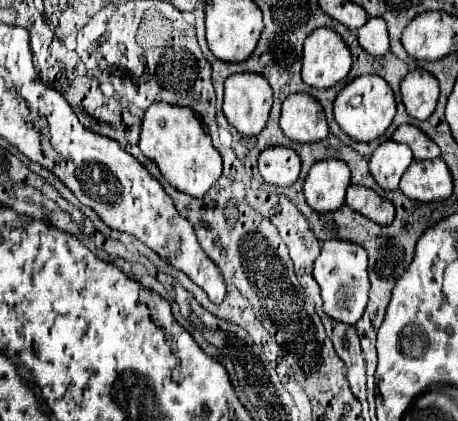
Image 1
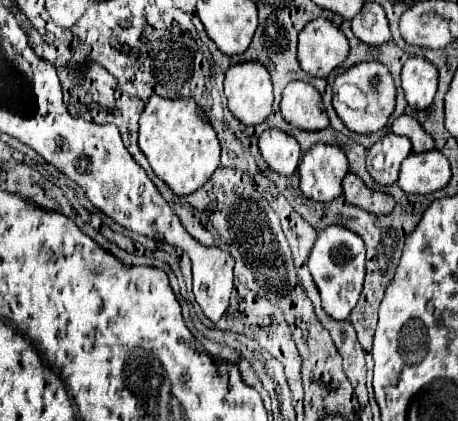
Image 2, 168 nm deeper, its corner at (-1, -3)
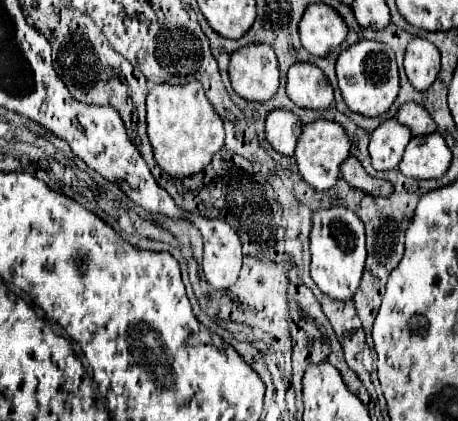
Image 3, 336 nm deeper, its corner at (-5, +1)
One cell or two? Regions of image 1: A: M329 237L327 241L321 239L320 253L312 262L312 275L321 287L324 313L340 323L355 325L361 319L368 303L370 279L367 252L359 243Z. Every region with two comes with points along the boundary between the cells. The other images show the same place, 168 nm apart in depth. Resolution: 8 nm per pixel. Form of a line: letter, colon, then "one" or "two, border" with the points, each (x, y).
A: one

